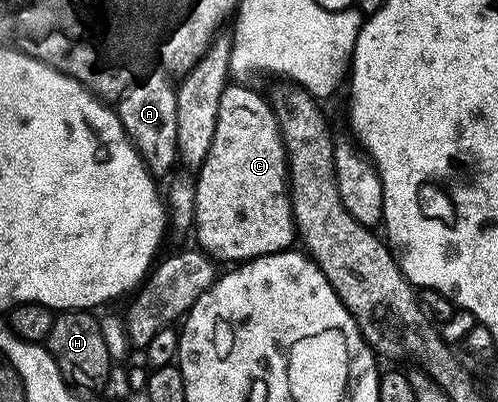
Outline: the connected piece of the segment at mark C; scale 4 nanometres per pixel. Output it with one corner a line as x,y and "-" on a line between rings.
229,86
225,90
224,101
221,102
221,112
218,114
216,140
213,142
212,149
209,152
208,160
205,161
203,168
198,173
196,180
196,225
194,228
194,236
200,239
199,247
213,261
221,262
225,260
228,266
239,266
250,260
257,260
263,256
273,256
279,252
287,252
289,250
284,244
290,247
288,240
297,243
298,233
295,218
288,220
288,211
292,209
292,197
290,195
290,153
285,145
284,136
280,129
280,121
277,119
277,109
268,105
262,97
256,92
251,92
248,86

